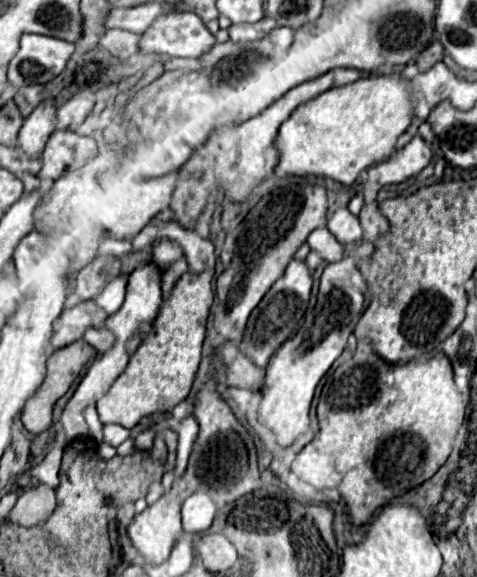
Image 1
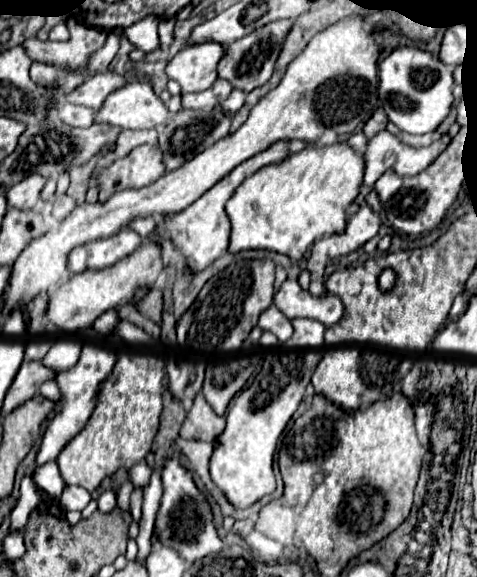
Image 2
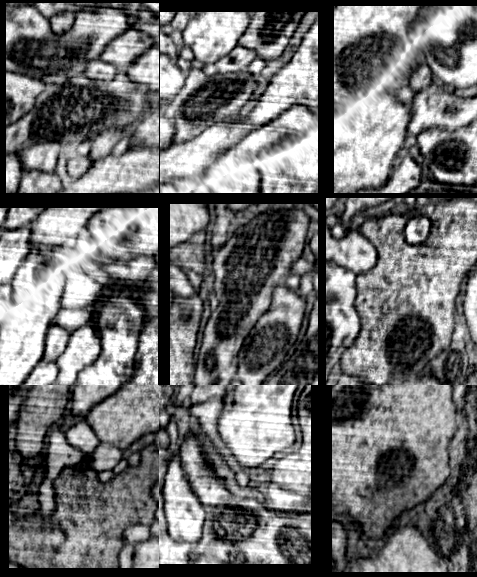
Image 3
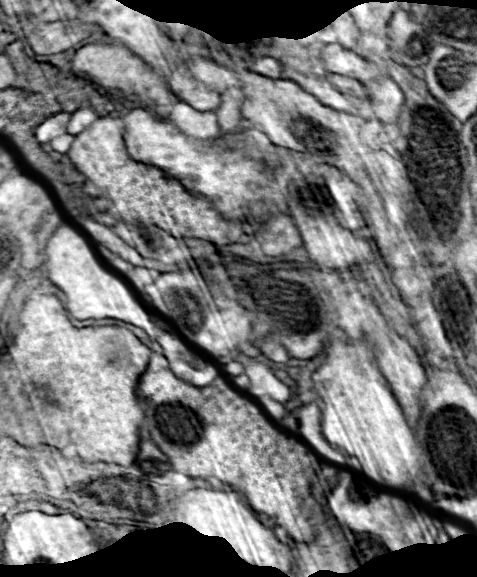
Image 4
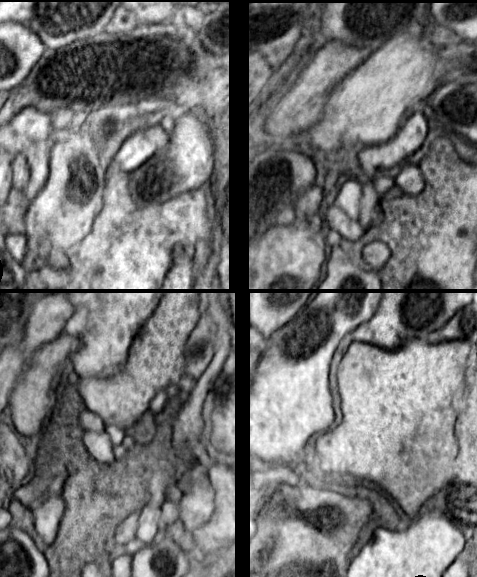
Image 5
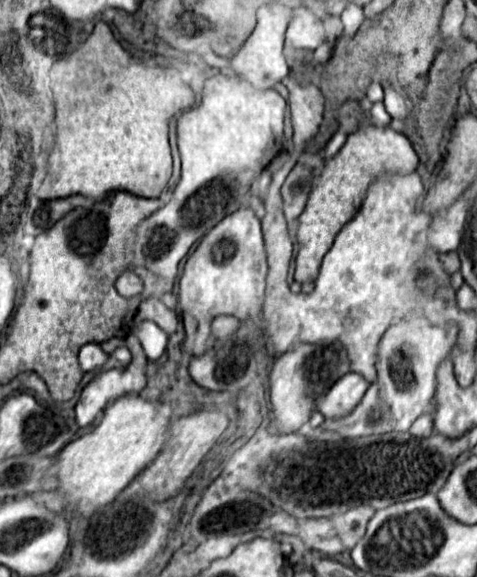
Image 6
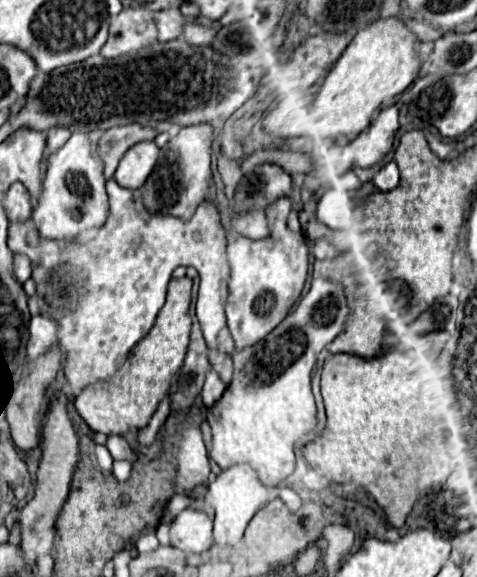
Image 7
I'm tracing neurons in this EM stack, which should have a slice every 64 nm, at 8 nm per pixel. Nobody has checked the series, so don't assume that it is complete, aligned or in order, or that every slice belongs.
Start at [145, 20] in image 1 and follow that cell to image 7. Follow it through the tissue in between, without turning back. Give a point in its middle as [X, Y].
[171, 25]

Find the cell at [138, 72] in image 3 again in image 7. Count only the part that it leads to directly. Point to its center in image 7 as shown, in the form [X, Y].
[198, 34]

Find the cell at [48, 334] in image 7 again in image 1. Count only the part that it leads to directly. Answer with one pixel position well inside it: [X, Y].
[96, 277]

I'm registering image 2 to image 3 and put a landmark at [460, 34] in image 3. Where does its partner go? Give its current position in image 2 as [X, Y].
[420, 80]

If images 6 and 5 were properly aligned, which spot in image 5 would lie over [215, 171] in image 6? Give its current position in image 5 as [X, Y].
[294, 370]

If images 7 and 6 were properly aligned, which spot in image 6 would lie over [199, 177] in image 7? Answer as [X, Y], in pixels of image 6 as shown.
[282, 381]

